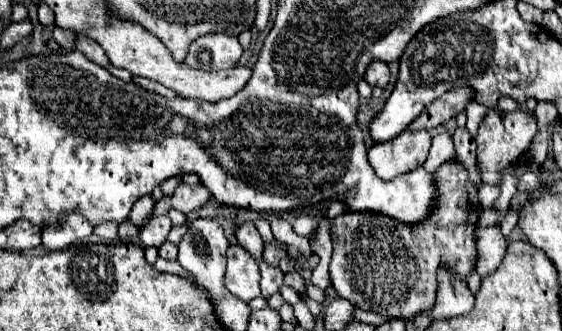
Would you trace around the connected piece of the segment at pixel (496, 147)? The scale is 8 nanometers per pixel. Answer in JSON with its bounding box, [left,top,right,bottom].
[476,108,538,184]

